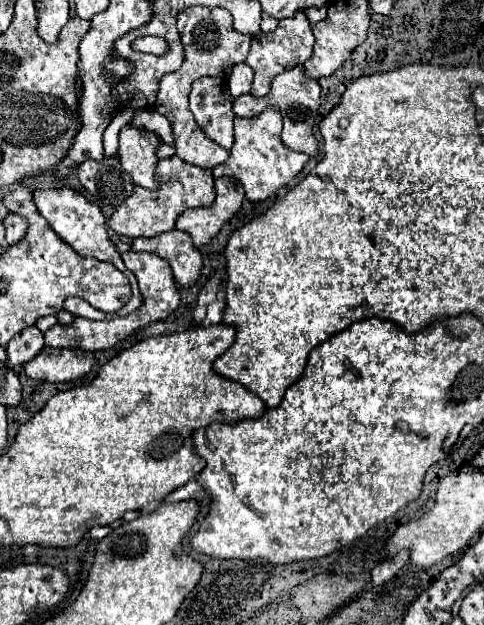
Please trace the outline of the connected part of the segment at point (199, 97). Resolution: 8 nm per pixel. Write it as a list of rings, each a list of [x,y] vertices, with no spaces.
[[[201,77],[195,81],[189,93],[191,111],[197,125],[207,137],[219,143],[223,149],[231,151],[233,147],[233,119],[227,83],[221,77]]]

